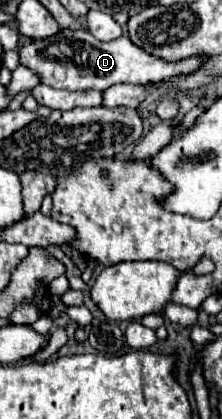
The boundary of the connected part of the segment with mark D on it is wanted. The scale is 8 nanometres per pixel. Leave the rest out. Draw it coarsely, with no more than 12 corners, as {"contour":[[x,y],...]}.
{"contour":[[88,30],[16,48],[42,84],[106,90],[194,72],[206,56],[164,62],[126,36]]}

